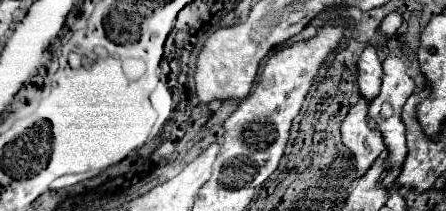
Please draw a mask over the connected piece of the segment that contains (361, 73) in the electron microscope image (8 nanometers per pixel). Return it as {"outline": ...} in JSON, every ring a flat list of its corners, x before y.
{"outline":[[366,47,358,59,358,89,366,101,378,97,382,83,382,63,376,47]]}

